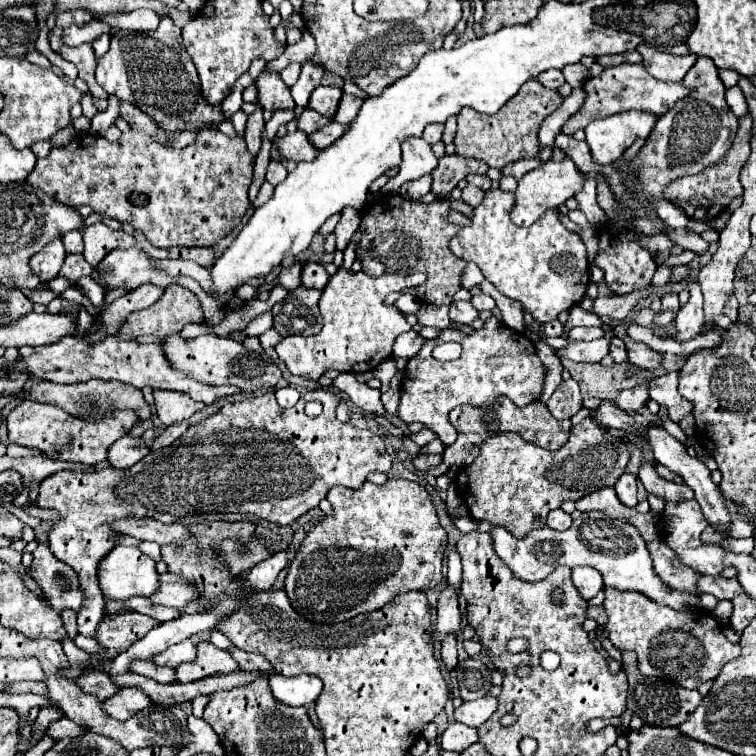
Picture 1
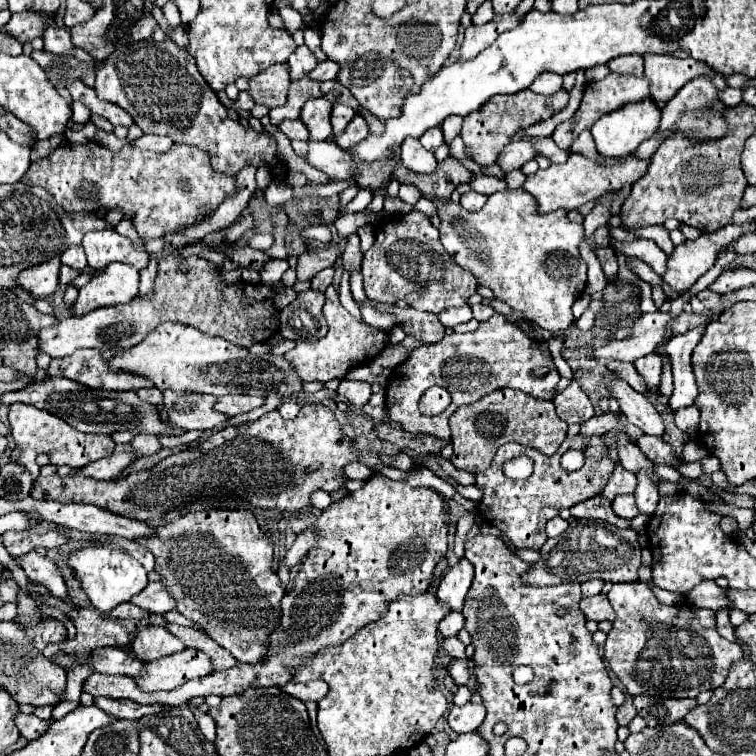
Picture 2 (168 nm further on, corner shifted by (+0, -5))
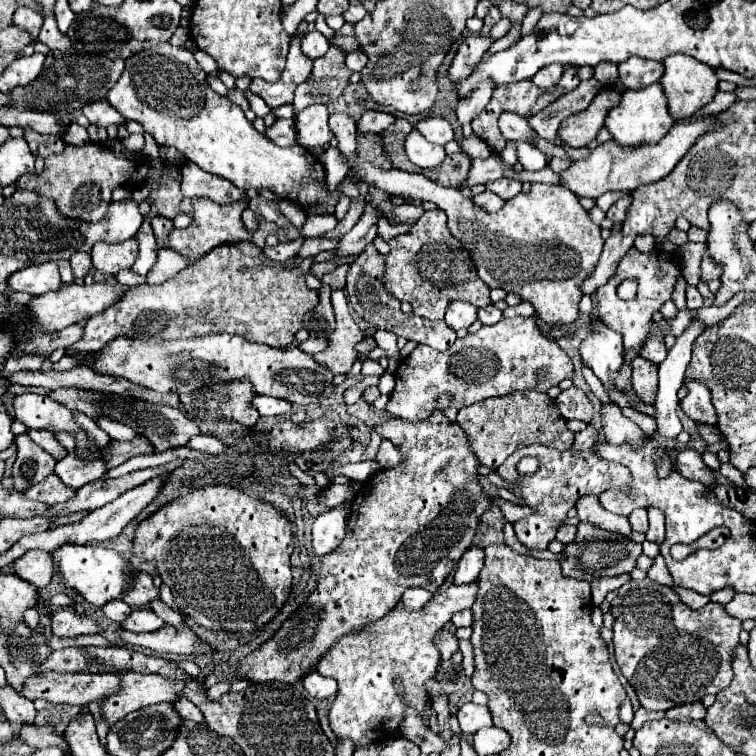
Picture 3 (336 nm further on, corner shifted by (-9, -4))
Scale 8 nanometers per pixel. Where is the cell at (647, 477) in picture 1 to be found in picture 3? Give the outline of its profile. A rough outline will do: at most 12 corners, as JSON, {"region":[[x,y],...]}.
{"region":[[602,404],[610,444],[638,444],[644,432],[616,404]]}

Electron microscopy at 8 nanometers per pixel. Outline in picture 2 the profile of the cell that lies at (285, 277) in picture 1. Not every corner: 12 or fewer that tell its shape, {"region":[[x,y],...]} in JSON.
{"region":[[337,249],[305,251],[297,261],[297,281],[311,281],[331,267]]}

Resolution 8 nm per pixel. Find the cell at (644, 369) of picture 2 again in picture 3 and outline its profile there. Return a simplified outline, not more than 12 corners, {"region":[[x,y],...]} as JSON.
{"region":[[660,334],[648,336],[640,356],[650,362],[664,362],[666,346]]}

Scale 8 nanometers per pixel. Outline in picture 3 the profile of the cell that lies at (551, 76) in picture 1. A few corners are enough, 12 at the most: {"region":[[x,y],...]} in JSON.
{"region":[[544,66],[532,82],[548,90],[562,76],[564,66]]}

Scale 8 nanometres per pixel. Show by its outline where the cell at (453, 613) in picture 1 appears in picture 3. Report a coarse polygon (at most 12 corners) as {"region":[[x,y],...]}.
{"region":[[472,546],[460,558],[454,584],[470,584],[484,566],[484,550]]}

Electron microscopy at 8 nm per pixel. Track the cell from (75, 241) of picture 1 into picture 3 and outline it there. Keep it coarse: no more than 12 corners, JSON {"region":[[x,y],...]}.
{"region":[[78,252],[70,258],[74,280],[84,280],[90,256]]}

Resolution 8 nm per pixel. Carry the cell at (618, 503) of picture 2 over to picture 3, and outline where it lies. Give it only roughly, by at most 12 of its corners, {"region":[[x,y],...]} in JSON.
{"region":[[644,508],[634,510],[630,526],[634,532],[648,530],[648,514]]}

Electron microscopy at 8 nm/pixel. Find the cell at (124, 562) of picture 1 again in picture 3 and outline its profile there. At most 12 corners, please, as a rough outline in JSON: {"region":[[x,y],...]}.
{"region":[[102,546],[54,550],[64,586],[94,606],[122,598],[128,560]]}

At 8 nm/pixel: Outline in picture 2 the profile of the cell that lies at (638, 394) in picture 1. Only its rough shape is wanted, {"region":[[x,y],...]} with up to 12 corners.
{"region":[[621,411],[595,415],[581,425],[585,435],[605,435]]}

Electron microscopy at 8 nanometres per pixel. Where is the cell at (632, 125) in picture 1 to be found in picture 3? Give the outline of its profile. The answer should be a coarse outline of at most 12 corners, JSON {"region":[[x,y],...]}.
{"region":[[660,84],[626,88],[606,116],[622,146],[658,142],[674,124]]}

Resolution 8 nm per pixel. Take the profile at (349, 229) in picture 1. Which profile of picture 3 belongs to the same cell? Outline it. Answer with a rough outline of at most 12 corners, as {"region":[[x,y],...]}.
{"region":[[366,250],[350,266],[346,294],[378,330],[448,350],[442,320],[402,314],[382,284],[384,256]]}

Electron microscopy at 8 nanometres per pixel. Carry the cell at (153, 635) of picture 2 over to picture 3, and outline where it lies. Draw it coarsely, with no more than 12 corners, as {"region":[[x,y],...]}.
{"region":[[148,608],[134,610],[122,628],[130,632],[154,632],[162,620]]}

